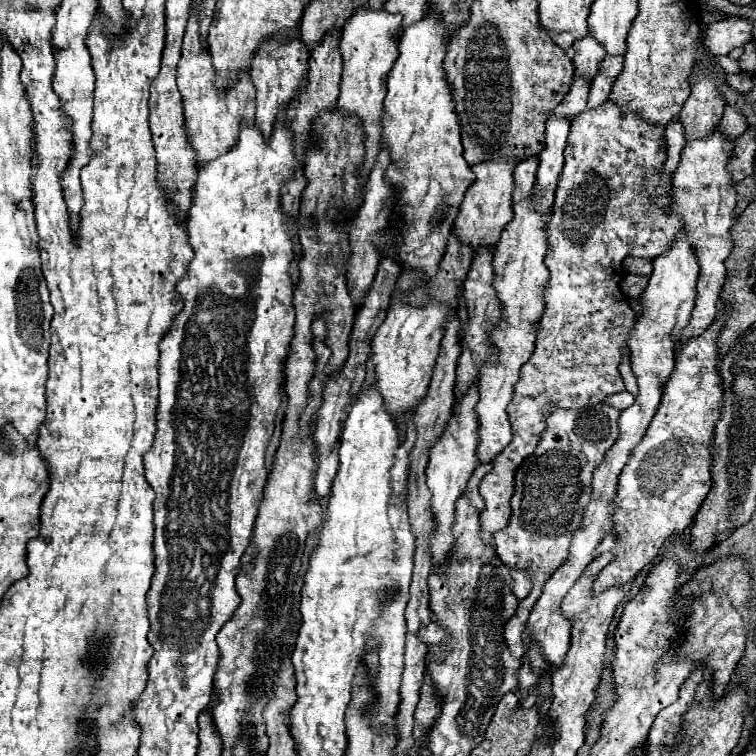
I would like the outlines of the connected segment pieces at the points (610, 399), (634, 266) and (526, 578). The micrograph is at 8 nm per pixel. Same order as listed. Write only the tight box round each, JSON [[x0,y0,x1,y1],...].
[[605,390,635,410],[623,257,653,276],[511,570,531,600]]

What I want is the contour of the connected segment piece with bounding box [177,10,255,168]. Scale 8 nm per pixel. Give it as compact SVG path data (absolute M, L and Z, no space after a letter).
M191 10L191 18L187 24L187 32L183 38L183 56L177 68L177 86L183 96L185 110L185 134L189 146L193 146L197 154L197 168L219 158L229 152L239 138L241 122L255 122L255 86L247 72L241 72L235 86L229 90L217 90L213 86L213 66L209 52L199 44L199 22L195 18L195 10Z

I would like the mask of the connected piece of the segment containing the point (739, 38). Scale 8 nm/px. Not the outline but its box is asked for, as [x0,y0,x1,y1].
[703,18,751,56]

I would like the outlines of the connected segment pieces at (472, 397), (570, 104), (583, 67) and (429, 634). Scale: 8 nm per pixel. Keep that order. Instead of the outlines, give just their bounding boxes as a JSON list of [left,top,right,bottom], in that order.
[[427,382,479,566],[551,78,589,120],[573,36,605,82],[418,622,449,645]]

